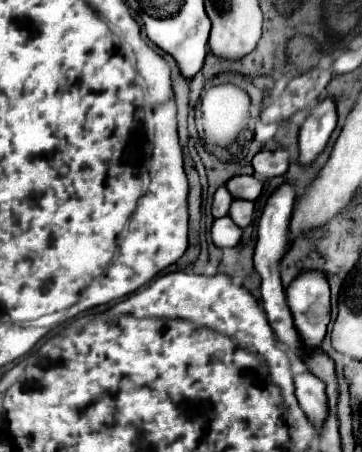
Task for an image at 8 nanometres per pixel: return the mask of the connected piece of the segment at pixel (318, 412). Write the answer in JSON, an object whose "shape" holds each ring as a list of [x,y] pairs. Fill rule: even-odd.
{"shape":[[[304,372],[294,376],[296,386],[296,398],[300,402],[300,408],[308,416],[308,420],[314,424],[314,428],[320,432],[322,424],[326,422],[326,384],[318,380],[314,374]]]}

